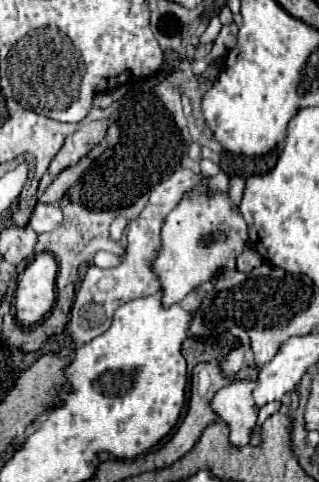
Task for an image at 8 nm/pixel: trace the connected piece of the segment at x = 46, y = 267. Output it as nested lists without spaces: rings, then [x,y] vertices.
[[[40,253],[20,275],[16,289],[16,319],[24,327],[36,325],[50,311],[54,303],[56,259],[50,253]]]

